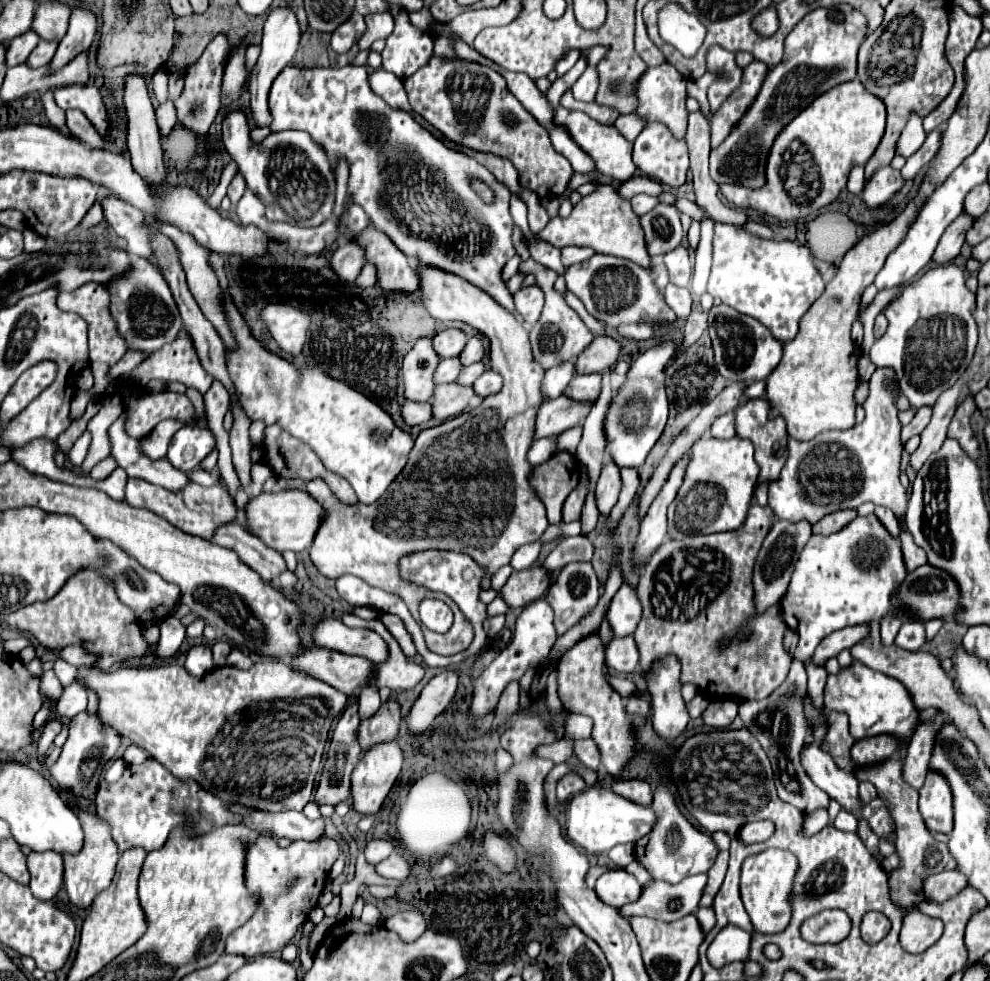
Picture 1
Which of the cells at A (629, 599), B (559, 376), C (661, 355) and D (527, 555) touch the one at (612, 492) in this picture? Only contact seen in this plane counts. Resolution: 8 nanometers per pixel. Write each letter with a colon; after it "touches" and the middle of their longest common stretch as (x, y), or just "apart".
A: apart
B: apart
C: touches (614, 463)
D: apart

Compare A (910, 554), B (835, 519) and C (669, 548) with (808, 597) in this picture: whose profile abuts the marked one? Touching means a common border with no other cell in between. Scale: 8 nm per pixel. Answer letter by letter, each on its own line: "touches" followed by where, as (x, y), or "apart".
A: touches (901, 555)
B: touches (835, 531)
C: touches (782, 617)

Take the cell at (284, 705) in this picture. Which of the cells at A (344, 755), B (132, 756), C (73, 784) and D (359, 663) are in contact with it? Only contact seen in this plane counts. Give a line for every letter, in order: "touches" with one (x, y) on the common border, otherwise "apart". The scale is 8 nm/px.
A: touches (327, 746)
B: touches (143, 748)
C: touches (109, 725)
D: touches (318, 680)

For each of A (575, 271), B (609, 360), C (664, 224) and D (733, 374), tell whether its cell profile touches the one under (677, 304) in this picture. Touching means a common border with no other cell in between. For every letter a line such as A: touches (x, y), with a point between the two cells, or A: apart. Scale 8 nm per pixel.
A: touches (669, 306)
B: apart
C: apart
D: apart

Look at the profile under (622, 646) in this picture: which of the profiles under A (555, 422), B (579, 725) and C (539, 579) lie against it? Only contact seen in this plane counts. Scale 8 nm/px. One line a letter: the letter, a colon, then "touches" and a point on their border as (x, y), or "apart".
A: apart
B: apart
C: apart

